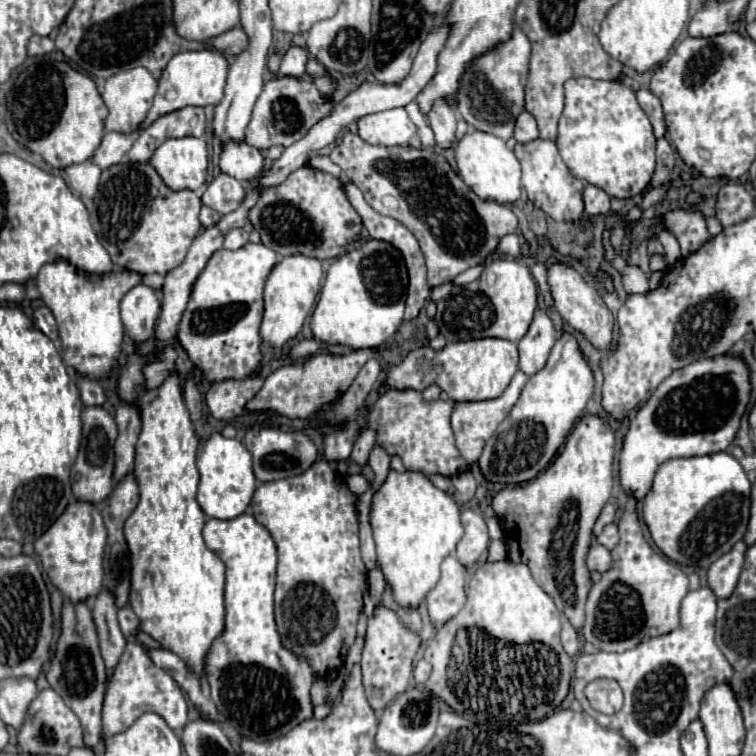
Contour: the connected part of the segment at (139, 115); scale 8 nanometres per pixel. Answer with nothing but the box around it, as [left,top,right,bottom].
[103,68,157,134]

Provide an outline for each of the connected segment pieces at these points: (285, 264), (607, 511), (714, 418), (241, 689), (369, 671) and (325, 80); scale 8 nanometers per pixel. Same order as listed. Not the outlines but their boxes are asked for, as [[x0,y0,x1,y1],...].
[[261,254,331,346],[595,504,615,536],[619,354,749,500],[203,514,315,740],[361,606,421,710],[303,74,337,98]]

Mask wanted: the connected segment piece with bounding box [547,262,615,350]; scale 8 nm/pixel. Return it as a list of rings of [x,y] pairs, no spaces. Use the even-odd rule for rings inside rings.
[[[569,262],[551,264],[547,268],[547,284],[551,288],[553,306],[561,314],[561,318],[567,320],[567,324],[571,328],[581,332],[595,348],[607,350],[611,340],[613,340],[613,322],[615,320],[613,320],[613,314],[609,312],[609,308],[605,306],[603,298],[599,296],[599,292],[593,286],[589,286],[583,280],[583,276]]]

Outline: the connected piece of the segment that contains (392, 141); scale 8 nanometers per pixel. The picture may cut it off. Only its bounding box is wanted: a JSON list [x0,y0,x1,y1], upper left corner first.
[357,108,417,146]

